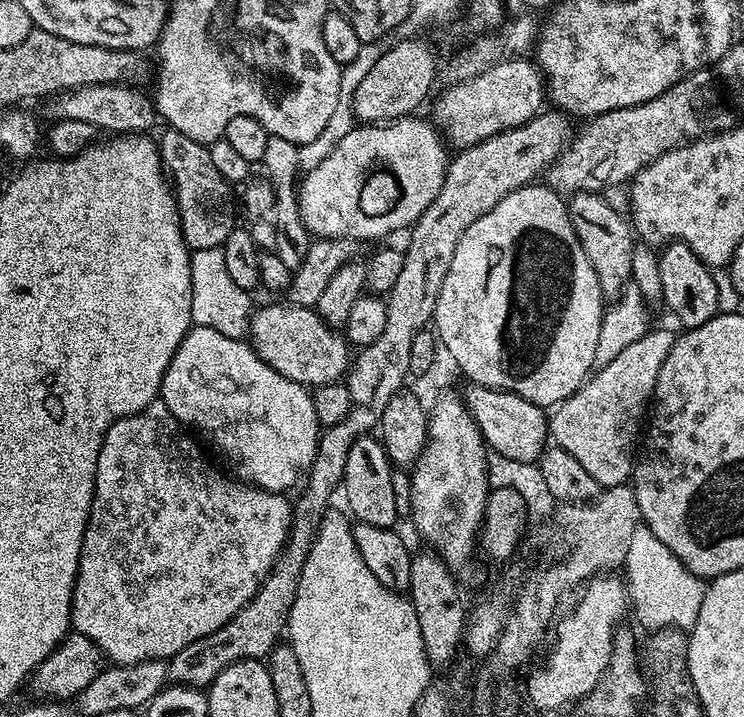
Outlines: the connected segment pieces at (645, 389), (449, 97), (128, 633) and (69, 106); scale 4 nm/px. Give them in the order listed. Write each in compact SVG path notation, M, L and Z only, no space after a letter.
M666 328L649 329L610 364L594 372L574 395L568 396L549 415L549 435L553 443L576 458L602 488L625 484L631 479L642 421L662 362L673 348L676 337L675 331Z
M528 58L504 59L508 60L497 59L487 65L479 76L449 83L449 88L431 101L431 123L453 149L469 148L494 134L522 126L545 107L546 85L535 63Z
M159 398L136 415L114 422L108 433L104 435L102 450L98 454L92 509L84 531L76 585L72 591L71 627L75 631L86 634L86 638L90 638L90 642L94 642L94 646L100 649L107 659L109 656L109 661L113 665L138 664L147 660L167 662L178 654L178 650L226 626L230 618L234 618L234 614L238 614L238 610L242 610L242 606L255 596L265 578L272 572L274 562L280 557L280 551L284 549L284 542L288 538L293 510L293 505L290 500L287 500L289 497L278 492L254 488L251 484L237 482L227 475L224 477L218 469L208 465L207 458L200 453L201 445L195 439L192 441L191 438L193 439L182 427L180 421L173 418L168 407Z
M91 84L85 88L71 88L51 101L48 112L52 118L74 119L92 123L96 130L105 128L108 134L144 134L158 124L156 105L136 88L124 84Z

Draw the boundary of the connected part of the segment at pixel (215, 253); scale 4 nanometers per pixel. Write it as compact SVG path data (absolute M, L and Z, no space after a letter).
M223 247L198 249L191 253L189 280L192 283L190 314L192 323L198 328L218 330L235 340L241 339L248 331L248 322L252 318L254 303L249 293L230 279L226 271L226 258Z

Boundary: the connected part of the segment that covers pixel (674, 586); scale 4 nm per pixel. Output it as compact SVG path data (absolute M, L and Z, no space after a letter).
M641 523L630 537L630 550L626 550L626 558L622 565L622 576L626 581L628 589L628 598L631 611L636 612L636 620L644 627L644 630L655 630L658 628L683 628L691 630L694 622L698 618L698 610L702 610L702 598L704 597L705 581L699 576L695 576L686 566L677 558L648 527Z

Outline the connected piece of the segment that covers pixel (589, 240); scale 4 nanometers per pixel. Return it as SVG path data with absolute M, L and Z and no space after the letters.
M577 192L567 201L567 206L574 234L598 276L598 286L605 297L618 297L632 279L634 229L631 223L618 210L607 206L600 192Z

